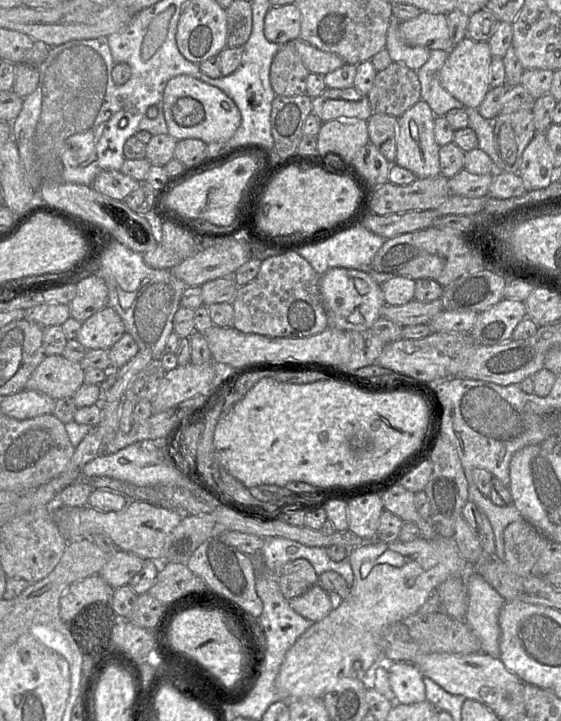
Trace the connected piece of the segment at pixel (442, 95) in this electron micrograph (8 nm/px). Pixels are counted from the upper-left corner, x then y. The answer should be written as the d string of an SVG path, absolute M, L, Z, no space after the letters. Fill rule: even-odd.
M430 50L428 61L416 71L421 85L421 100L426 102L436 117L444 117L452 109L463 109L463 104L449 94L438 80L438 72L448 53Z

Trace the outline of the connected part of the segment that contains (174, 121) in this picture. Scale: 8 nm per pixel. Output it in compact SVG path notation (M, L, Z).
M189 75L168 81L161 100L168 134L174 139L199 139L204 143L228 142L241 123L241 113L222 90Z

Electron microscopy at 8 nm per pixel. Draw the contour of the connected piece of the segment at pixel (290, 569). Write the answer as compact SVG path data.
M303 558L287 563L280 573L279 587L287 600L304 594L318 583L319 576L311 563Z

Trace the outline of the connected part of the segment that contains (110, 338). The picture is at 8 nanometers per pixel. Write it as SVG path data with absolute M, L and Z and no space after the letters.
M106 306L82 323L76 339L88 350L109 350L124 333L122 318Z

